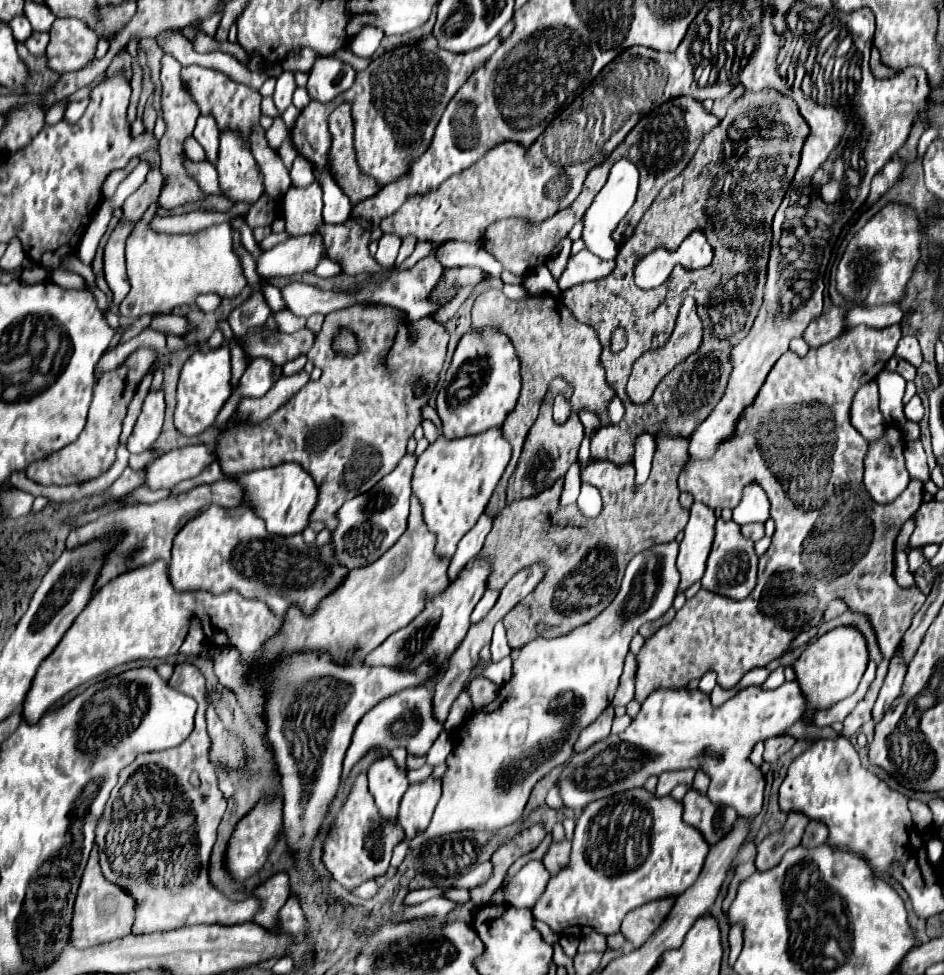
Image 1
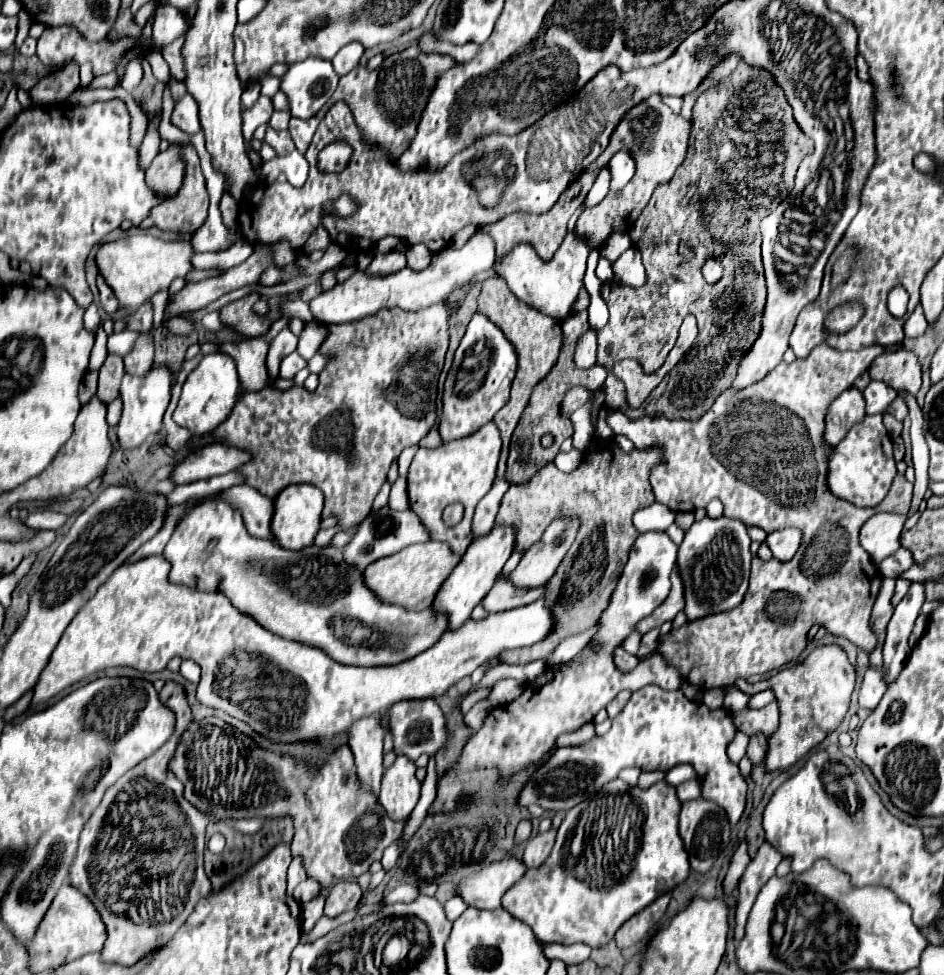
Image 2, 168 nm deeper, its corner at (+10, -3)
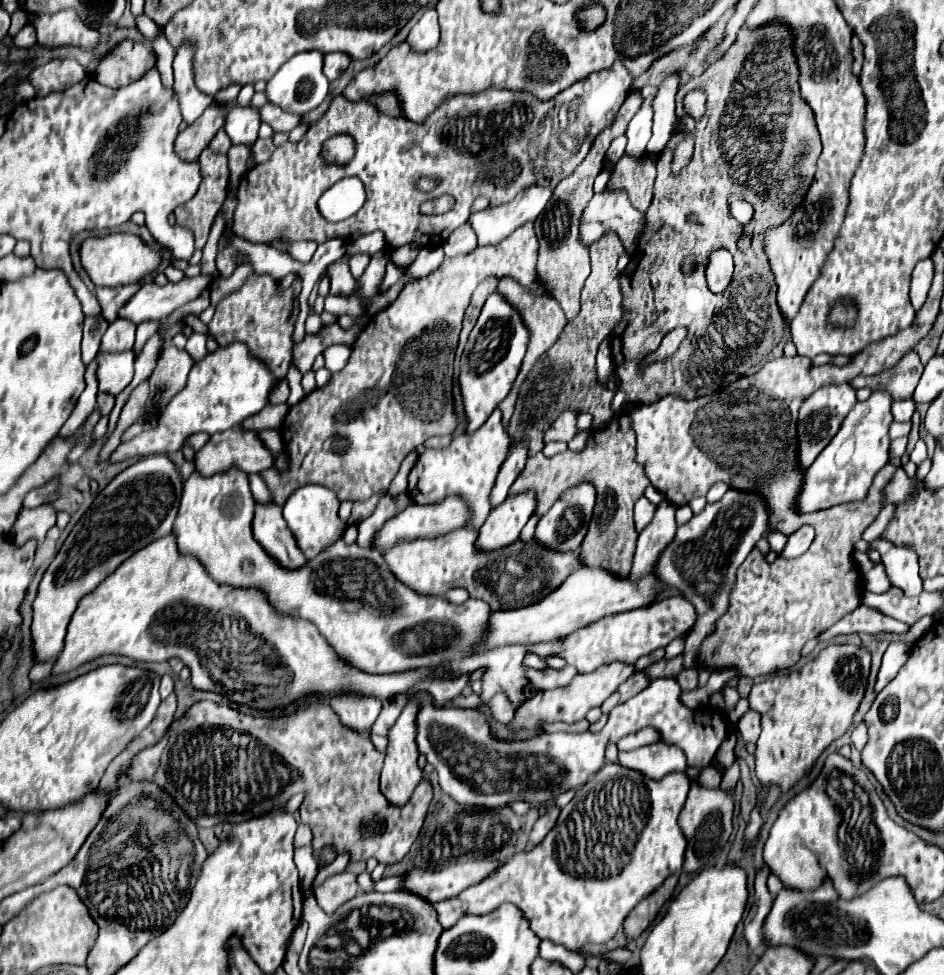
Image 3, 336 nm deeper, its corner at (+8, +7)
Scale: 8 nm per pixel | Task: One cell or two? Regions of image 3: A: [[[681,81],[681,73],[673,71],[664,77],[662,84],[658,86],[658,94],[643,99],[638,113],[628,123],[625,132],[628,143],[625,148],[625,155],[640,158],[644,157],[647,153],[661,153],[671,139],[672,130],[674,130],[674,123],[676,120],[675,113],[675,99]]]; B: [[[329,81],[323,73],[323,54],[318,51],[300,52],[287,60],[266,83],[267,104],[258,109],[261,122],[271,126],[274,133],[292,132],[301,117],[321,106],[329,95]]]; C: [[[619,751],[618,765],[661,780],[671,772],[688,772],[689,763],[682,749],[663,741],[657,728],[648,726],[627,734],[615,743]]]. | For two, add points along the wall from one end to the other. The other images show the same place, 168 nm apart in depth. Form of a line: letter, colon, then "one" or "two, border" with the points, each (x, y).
A: two, border (655, 96), (652, 101), (651, 135), (646, 145), (646, 153)
B: two, border (267, 103), (277, 105), (290, 113), (296, 113), (300, 117)
C: two, border (662, 741), (658, 740), (635, 749), (619, 751)

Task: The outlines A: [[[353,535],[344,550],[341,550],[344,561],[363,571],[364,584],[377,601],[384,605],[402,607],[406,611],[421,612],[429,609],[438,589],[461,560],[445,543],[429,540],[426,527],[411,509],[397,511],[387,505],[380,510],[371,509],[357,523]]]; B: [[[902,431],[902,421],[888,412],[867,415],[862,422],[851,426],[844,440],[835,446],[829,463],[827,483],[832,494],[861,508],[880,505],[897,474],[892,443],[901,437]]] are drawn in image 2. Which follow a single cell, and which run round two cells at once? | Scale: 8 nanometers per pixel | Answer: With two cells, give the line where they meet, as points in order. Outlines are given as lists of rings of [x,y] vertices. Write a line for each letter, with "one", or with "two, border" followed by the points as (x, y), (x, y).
A: two, border (428, 539), (405, 545), (391, 555), (375, 559), (362, 570)
B: two, border (882, 415), (881, 422), (892, 440)

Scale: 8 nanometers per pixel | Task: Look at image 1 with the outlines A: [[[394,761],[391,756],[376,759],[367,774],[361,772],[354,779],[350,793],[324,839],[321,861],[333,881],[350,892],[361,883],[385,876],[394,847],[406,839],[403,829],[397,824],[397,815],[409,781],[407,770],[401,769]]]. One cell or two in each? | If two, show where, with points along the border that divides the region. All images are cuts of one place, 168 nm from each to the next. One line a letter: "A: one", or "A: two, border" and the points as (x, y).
A: two, border (367, 774), (367, 786), (378, 812), (390, 821), (396, 822)

